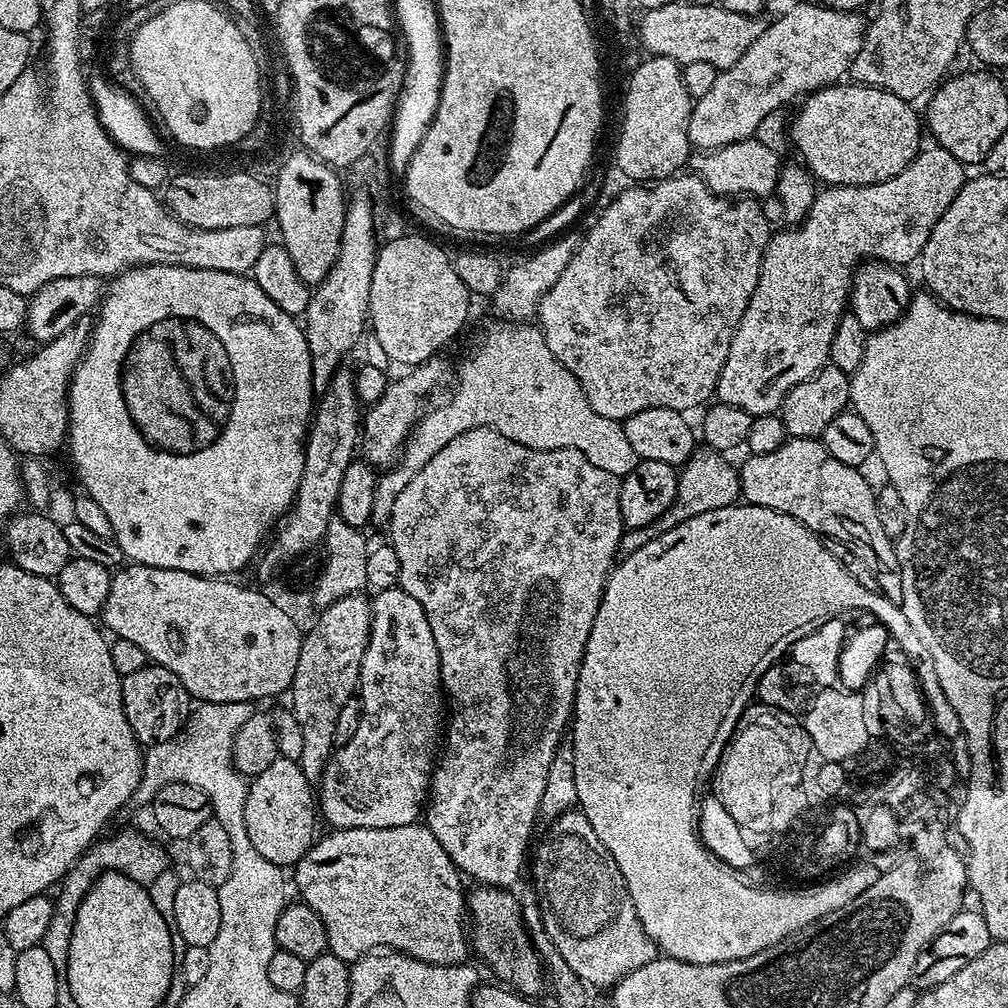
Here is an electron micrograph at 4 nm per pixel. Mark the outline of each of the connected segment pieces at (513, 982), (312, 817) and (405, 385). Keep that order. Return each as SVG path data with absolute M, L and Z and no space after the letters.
M476 886L473 889L466 896L466 912L470 917L470 944L475 955L477 952L488 963L497 981L503 982L521 996L539 997L539 992L546 988L545 966L524 928L517 897L503 888Z
M277 755L276 760L270 762L266 770L262 770L262 774L251 777L246 794L244 818L246 834L250 834L250 842L254 842L254 850L258 850L262 858L281 866L287 866L287 864L294 866L304 856L306 850L314 843L312 831L316 828L316 820L318 821L318 804L314 799L313 785L306 778L306 774L302 774L297 761Z
M433 358L425 364L418 364L407 369L405 376L393 379L378 398L378 402L367 405L362 416L362 456L373 466L391 466L396 463L405 440L412 432L413 426L422 415L425 407L424 396L431 394L435 388L450 380L448 364L441 358Z

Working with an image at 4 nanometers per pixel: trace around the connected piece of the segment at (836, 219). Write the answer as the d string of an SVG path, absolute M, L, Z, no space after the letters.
M939 146L925 147L894 178L877 184L837 184L817 191L814 202L804 219L785 232L773 231L762 258L758 286L750 294L746 314L734 330L730 354L722 366L714 396L719 403L738 406L752 416L771 416L798 382L806 382L819 368L829 363L830 342L841 316L845 315L852 294L852 273L870 260L905 266L919 257L930 230L946 214L946 206L954 202L966 179L965 165Z

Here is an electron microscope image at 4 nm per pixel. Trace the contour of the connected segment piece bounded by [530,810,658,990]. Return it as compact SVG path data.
M579 810L561 813L548 824L544 837L534 844L536 861L531 861L530 872L536 879L534 891L540 901L544 930L553 943L566 958L578 978L588 986L597 984L600 990L615 986L623 976L638 970L657 959L658 949L652 939L646 934L642 922L637 918L630 894L624 885L622 870L618 870L618 862L610 858L606 846L598 842L598 834L594 834L594 826Z

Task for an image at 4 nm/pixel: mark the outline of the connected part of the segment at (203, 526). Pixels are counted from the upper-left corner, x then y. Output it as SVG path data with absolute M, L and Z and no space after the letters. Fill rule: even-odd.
M142 264L127 272L113 276L107 281L106 295L98 305L100 321L95 321L92 335L88 337L87 345L76 362L76 369L72 371L72 381L68 383L68 439L66 452L72 455L72 468L80 479L80 484L85 488L87 499L98 502L106 518L110 518L112 535L116 544L123 550L125 557L133 564L145 564L155 568L166 570L182 570L195 576L211 576L224 578L229 574L236 574L239 568L244 568L248 563L257 559L266 537L273 531L274 525L280 517L288 511L292 501L296 498L298 482L302 478L302 466L304 465L304 441L308 435L310 417L314 411L314 393L312 390L312 371L310 370L310 350L306 346L304 329L286 310L280 306L274 306L270 298L266 298L262 288L256 284L251 275L239 272L227 272L226 270L202 270L201 268L187 268L186 266L170 266L169 264Z

